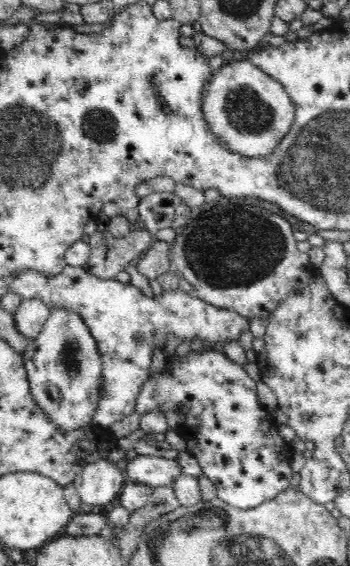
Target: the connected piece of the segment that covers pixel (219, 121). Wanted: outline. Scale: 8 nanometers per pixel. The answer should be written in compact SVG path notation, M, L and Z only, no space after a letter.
M248 57L224 63L205 83L204 112L210 127L234 150L246 155L264 155L288 133L294 105L284 86L258 68Z

